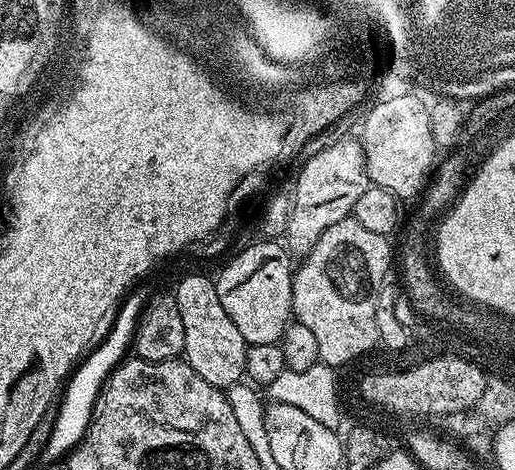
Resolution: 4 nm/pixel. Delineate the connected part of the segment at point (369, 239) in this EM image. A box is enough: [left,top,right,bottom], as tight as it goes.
[293,217,390,368]

